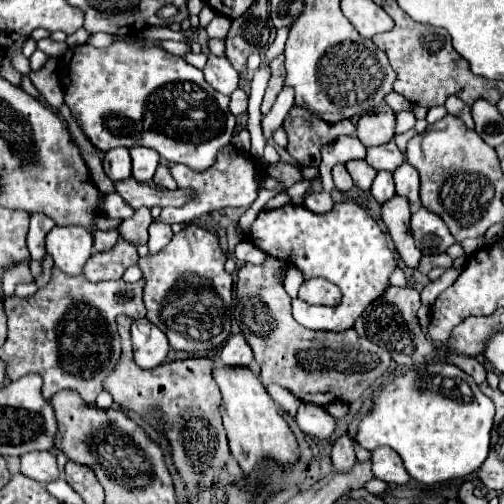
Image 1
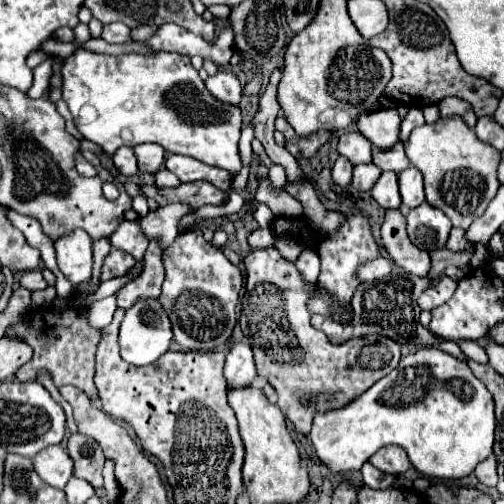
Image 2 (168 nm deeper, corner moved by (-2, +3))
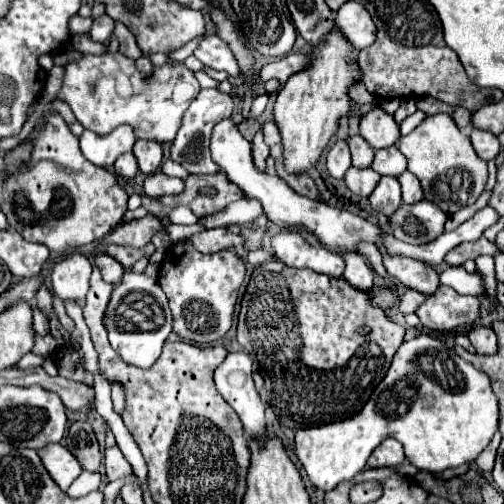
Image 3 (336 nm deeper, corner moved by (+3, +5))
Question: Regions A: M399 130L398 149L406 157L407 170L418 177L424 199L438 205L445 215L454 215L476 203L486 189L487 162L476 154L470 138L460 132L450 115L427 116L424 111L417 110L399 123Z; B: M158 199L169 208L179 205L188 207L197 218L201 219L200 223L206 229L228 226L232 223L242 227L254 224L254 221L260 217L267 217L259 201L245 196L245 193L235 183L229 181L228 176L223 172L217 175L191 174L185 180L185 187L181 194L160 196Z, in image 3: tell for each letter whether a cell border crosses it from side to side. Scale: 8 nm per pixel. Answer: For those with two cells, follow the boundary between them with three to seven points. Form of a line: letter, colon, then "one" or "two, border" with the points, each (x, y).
A: two, border (426, 115), (408, 134), (401, 137)
B: two, border (244, 196), (233, 200), (221, 211), (215, 211), (200, 218)

